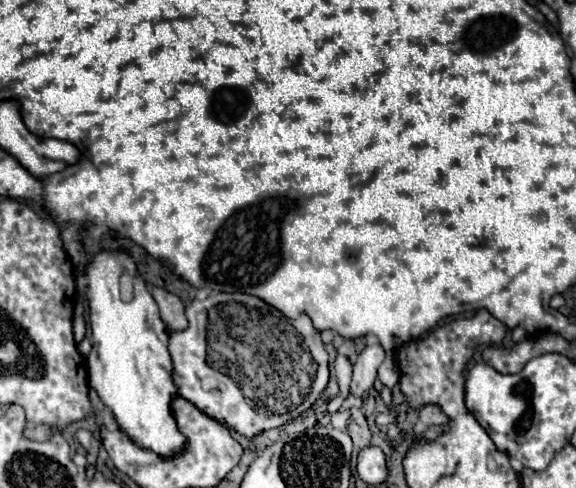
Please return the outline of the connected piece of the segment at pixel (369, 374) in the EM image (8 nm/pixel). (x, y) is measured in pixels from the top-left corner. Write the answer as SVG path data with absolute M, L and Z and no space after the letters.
M378 343L376 345L366 345L358 353L358 359L354 363L352 385L350 385L350 391L354 395L358 395L362 399L368 395L368 391L372 389L372 385L376 381L376 369L384 361L384 357L386 357L386 353Z

